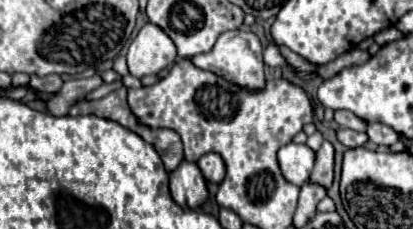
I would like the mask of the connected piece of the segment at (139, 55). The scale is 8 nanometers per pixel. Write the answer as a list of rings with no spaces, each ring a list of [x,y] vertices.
[[[145,23],[127,51],[129,73],[135,77],[159,75],[177,59],[177,49],[171,37],[153,23]]]

